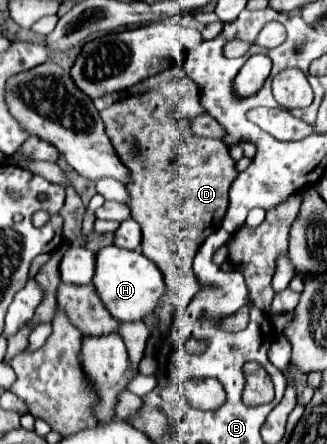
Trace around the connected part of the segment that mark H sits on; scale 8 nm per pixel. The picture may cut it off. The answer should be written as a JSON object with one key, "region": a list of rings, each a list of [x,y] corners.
{"region":[[[117,246],[101,248],[95,254],[93,286],[101,304],[109,310],[109,314],[117,322],[143,320],[143,316],[157,306],[159,298],[165,292],[165,282],[161,278],[161,272],[149,258],[145,258],[139,250],[123,250]]]}

